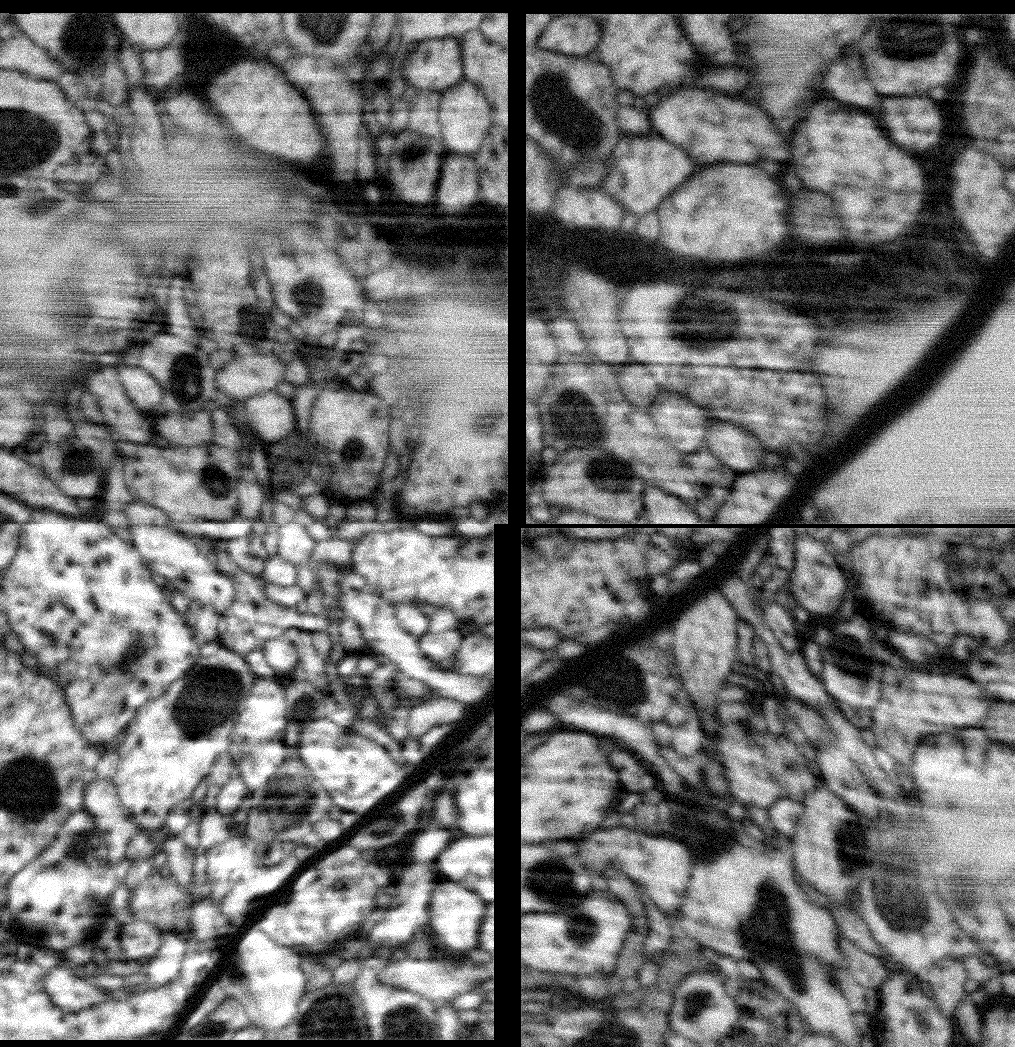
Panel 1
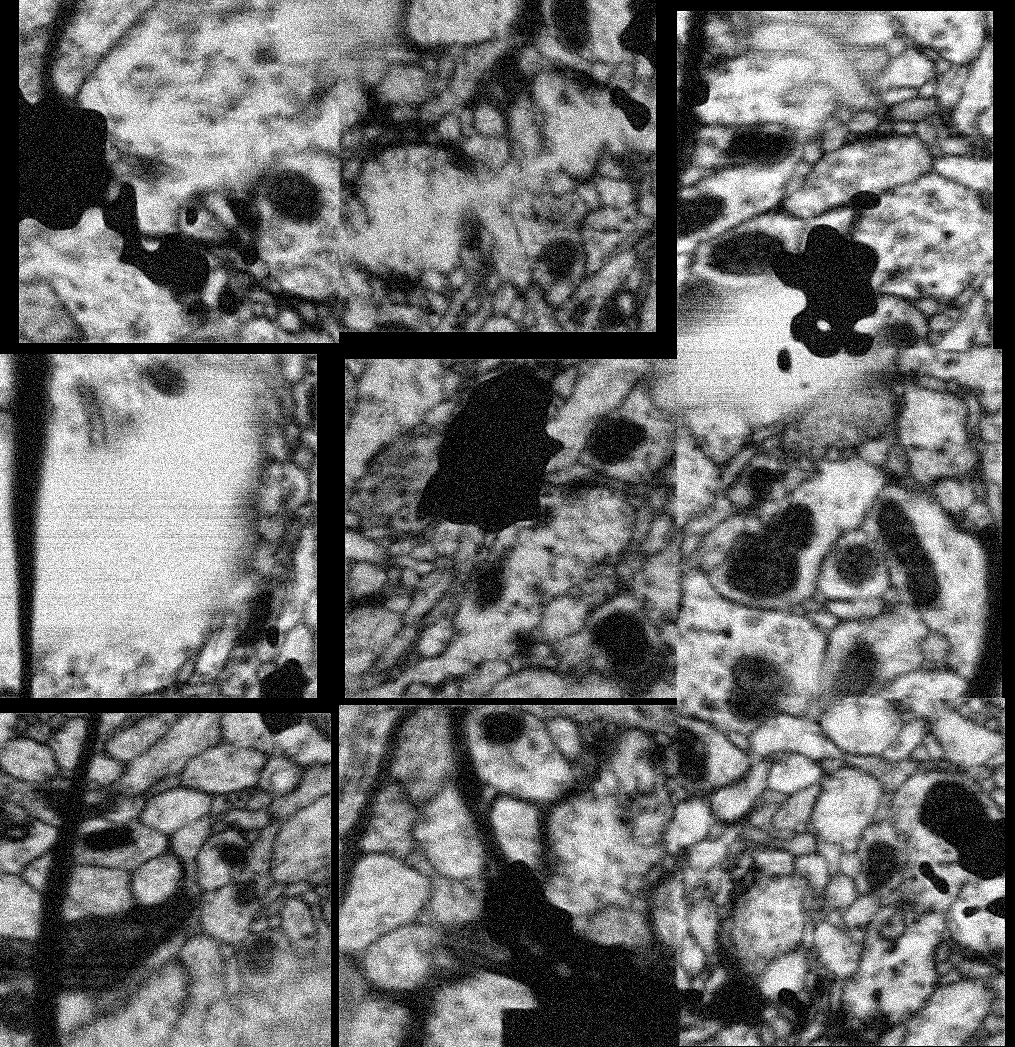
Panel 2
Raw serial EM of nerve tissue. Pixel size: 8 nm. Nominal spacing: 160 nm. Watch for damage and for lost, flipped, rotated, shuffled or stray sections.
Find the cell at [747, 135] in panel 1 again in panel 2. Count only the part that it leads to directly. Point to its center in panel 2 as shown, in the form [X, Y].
[10, 838]

